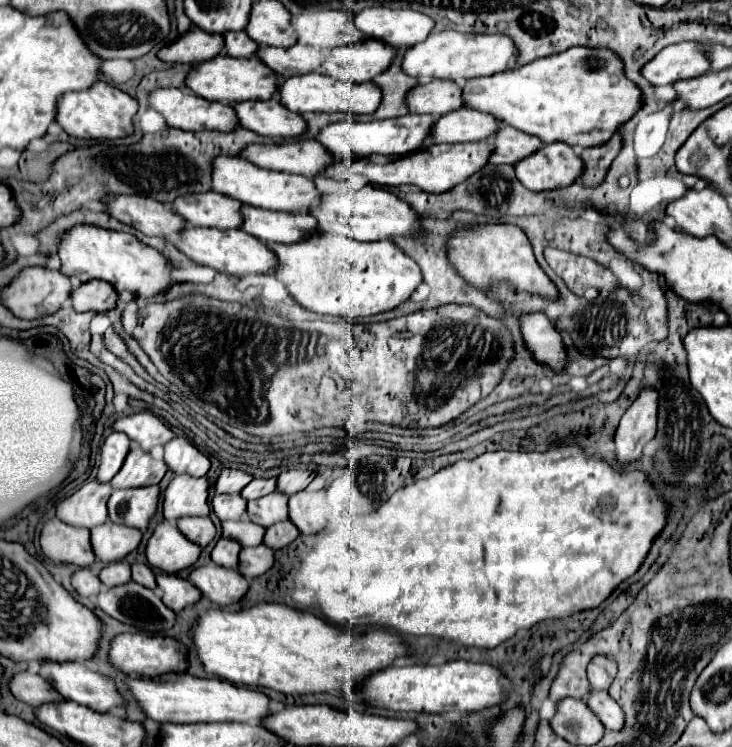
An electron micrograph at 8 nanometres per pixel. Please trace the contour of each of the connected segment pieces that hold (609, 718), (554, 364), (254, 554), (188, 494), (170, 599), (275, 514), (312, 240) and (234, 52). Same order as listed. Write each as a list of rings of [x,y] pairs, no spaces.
[[[590,691],[584,701],[598,715],[598,719],[604,723],[606,729],[610,731],[624,729],[624,711],[606,691]]]
[[[544,313],[524,315],[520,319],[520,333],[526,341],[526,347],[540,363],[550,365],[552,369],[562,369],[566,365],[562,337]]]
[[[266,545],[258,547],[244,547],[240,553],[238,571],[248,579],[256,579],[258,575],[264,575],[274,565],[274,551]]]
[[[176,475],[176,479],[164,491],[164,517],[168,521],[176,521],[180,517],[208,517],[208,489],[210,483],[206,477],[190,477],[190,475]]]
[[[160,573],[156,577],[158,587],[162,589],[160,595],[164,599],[164,605],[168,605],[174,613],[180,613],[182,609],[186,609],[188,605],[194,605],[200,601],[202,593],[186,579],[178,577],[178,575],[166,575]]]
[[[280,491],[266,495],[262,499],[248,501],[248,519],[262,527],[272,527],[274,523],[288,519],[288,497]]]
[[[316,233],[294,245],[272,243],[270,247],[276,251],[276,257],[280,259],[280,267],[274,273],[274,277],[286,285],[290,295],[302,307],[318,315],[336,315],[336,317],[356,319],[356,317],[384,313],[408,301],[410,295],[416,291],[416,287],[422,283],[422,271],[416,265],[416,261],[412,261],[404,251],[400,251],[390,239],[376,241],[376,243],[356,243],[342,235]]]
[[[230,31],[224,35],[224,41],[226,41],[226,53],[230,57],[236,57],[236,59],[248,59],[248,57],[254,57],[256,51],[260,49],[260,45],[256,45],[248,35],[246,31]]]

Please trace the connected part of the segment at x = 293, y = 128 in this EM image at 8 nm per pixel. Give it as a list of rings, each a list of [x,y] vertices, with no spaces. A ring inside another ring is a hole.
[[[276,97],[268,101],[244,101],[234,105],[240,125],[264,137],[300,137],[308,125],[300,113],[288,111]]]

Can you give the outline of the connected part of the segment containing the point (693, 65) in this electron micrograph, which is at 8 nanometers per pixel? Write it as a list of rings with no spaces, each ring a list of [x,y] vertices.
[[[682,41],[662,49],[648,67],[644,67],[644,77],[652,85],[668,85],[680,79],[692,79],[704,75],[710,69],[710,61],[696,41]]]

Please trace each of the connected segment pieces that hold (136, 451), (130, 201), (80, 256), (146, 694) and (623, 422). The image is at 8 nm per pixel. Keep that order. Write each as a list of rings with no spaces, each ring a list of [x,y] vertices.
[[[132,443],[122,469],[116,473],[116,477],[110,481],[110,485],[114,489],[158,485],[166,471],[168,471],[168,467],[164,461],[152,459],[150,453],[140,451],[140,447],[136,447],[136,443]]]
[[[116,197],[106,199],[108,213],[118,221],[142,231],[144,235],[168,237],[184,231],[186,221],[170,205],[150,197]]]
[[[78,225],[62,235],[58,255],[62,259],[62,273],[68,277],[76,277],[76,281],[80,283],[102,279],[108,281],[116,291],[134,291],[136,295],[142,295],[146,299],[168,291],[176,283],[172,279],[174,267],[170,265],[170,261],[160,251],[144,245],[130,233]]]
[[[168,673],[156,679],[130,679],[130,691],[136,695],[144,713],[158,723],[212,723],[212,721],[240,721],[262,723],[270,713],[270,697],[260,691],[238,687],[216,677],[200,679],[188,673]]]
[[[646,387],[622,415],[614,437],[618,461],[622,465],[636,461],[642,455],[644,445],[656,435],[658,399],[658,391],[654,387]]]

